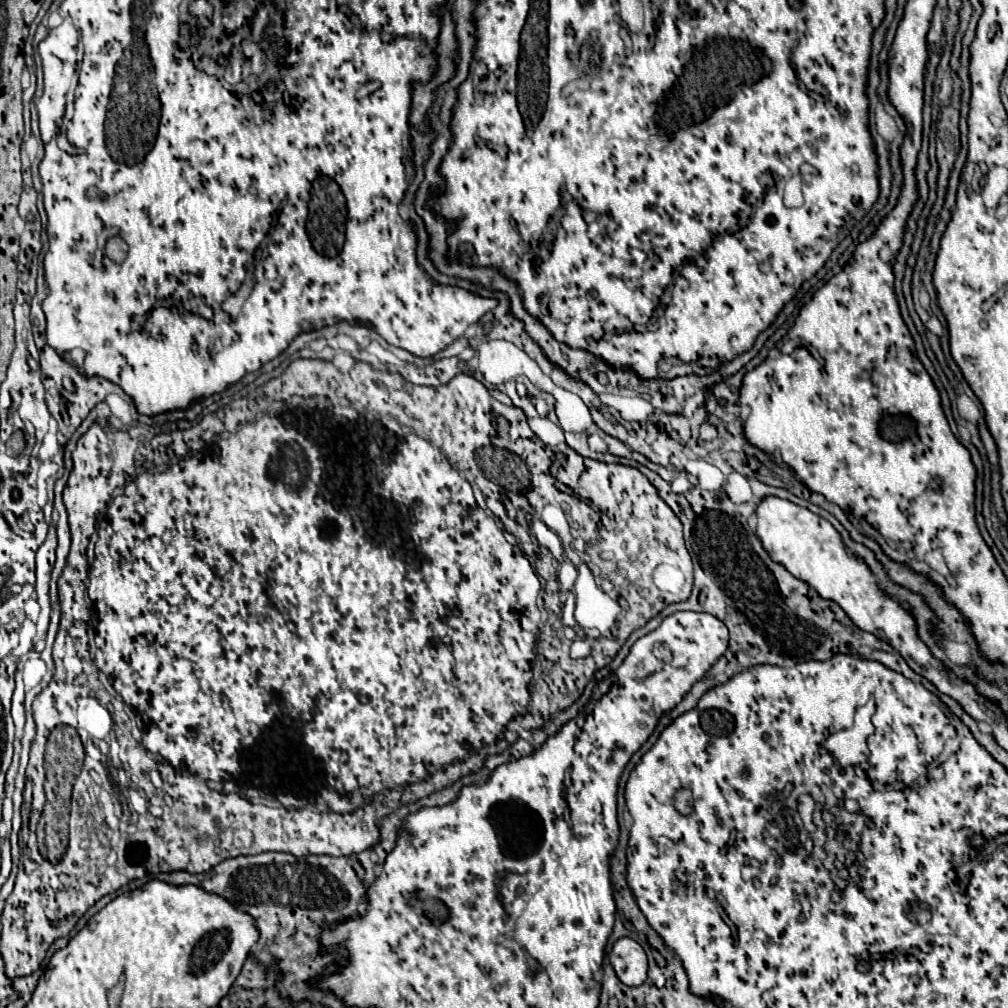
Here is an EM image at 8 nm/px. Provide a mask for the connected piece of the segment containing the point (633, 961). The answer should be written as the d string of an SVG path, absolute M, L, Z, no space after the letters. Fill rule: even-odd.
M630 937L618 939L612 947L610 963L624 985L642 985L646 981L648 971L646 953L634 939Z

